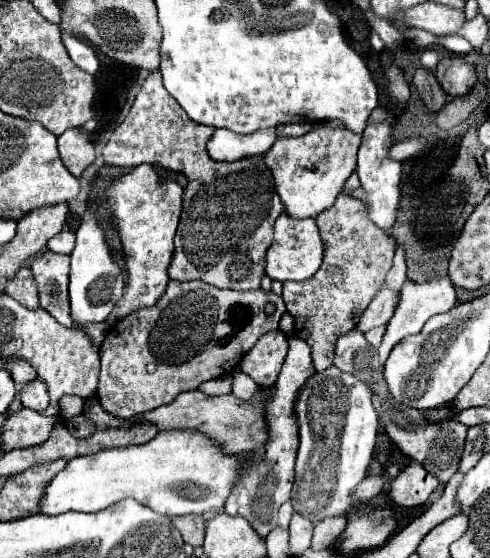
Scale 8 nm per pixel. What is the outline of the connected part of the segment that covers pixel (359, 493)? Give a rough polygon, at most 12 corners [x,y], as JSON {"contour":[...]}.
{"contour":[[367,476],[353,492],[359,500],[371,500],[383,490],[383,476]]}

